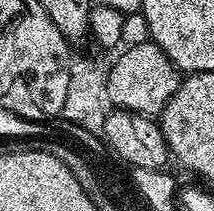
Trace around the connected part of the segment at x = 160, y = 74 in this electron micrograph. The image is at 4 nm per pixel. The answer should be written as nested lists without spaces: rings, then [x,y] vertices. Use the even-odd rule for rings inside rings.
[[[150,41],[124,46],[119,53],[115,64],[107,67],[109,101],[112,108],[150,117],[162,116],[165,105],[169,105],[169,97],[173,97],[173,93],[177,93],[179,88],[179,68],[173,65],[173,61],[169,61],[169,57],[165,57],[158,45]]]

